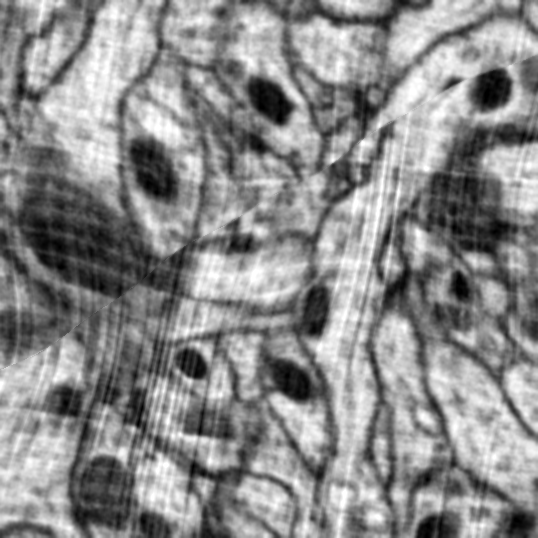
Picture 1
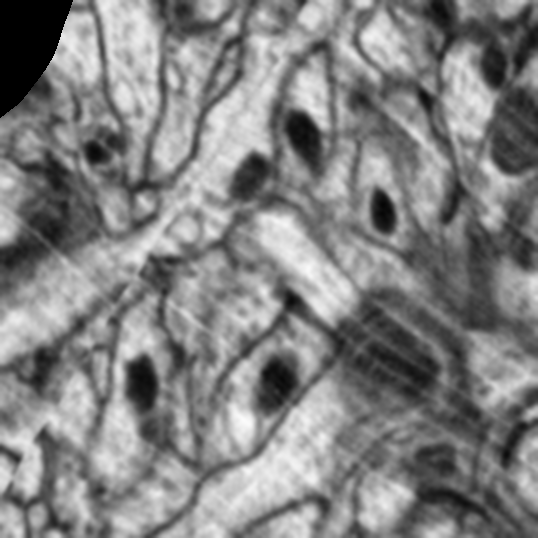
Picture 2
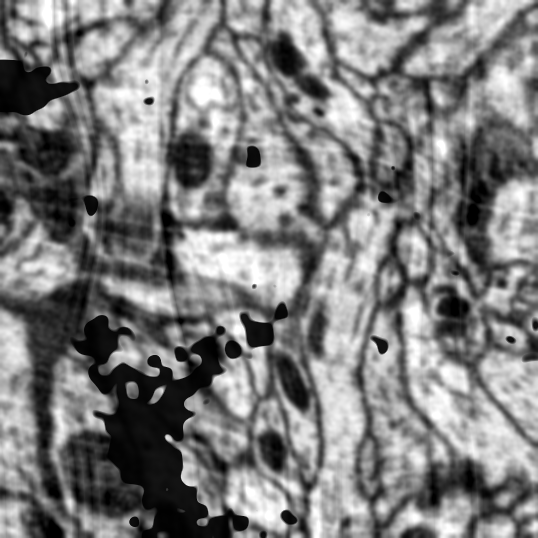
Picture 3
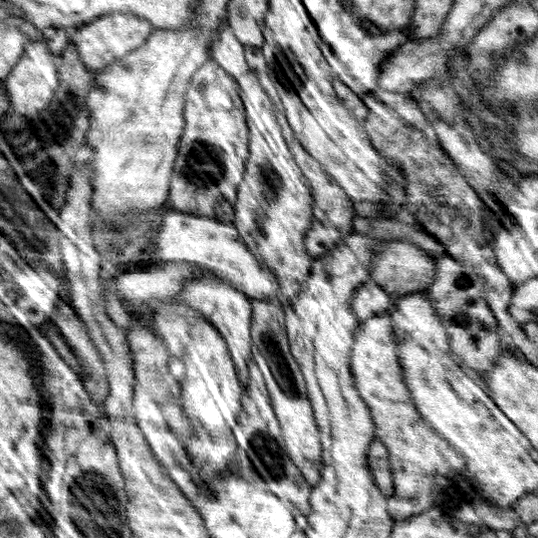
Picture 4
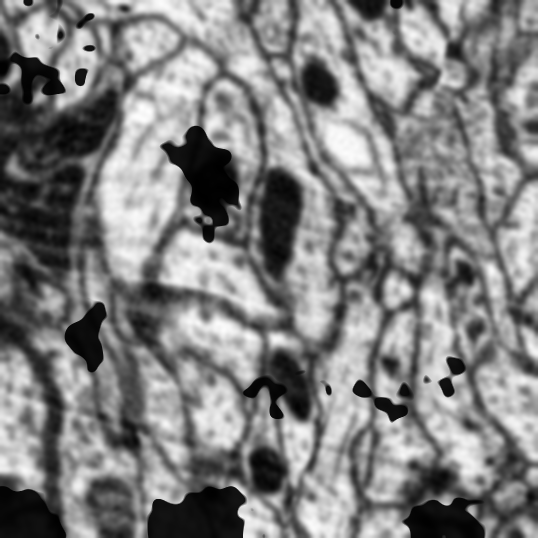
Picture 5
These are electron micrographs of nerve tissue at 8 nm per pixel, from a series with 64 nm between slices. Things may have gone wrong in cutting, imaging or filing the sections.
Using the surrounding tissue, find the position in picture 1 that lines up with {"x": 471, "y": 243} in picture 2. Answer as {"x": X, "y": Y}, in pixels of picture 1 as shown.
{"x": 111, "y": 385}

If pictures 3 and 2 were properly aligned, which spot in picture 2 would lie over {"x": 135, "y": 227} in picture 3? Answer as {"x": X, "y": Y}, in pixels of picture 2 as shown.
{"x": 385, "y": 360}

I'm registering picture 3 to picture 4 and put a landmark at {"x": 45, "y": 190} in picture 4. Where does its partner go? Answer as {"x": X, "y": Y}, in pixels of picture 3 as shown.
{"x": 78, "y": 191}

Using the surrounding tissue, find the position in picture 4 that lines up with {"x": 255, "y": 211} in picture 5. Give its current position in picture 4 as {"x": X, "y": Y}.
{"x": 242, "y": 199}

